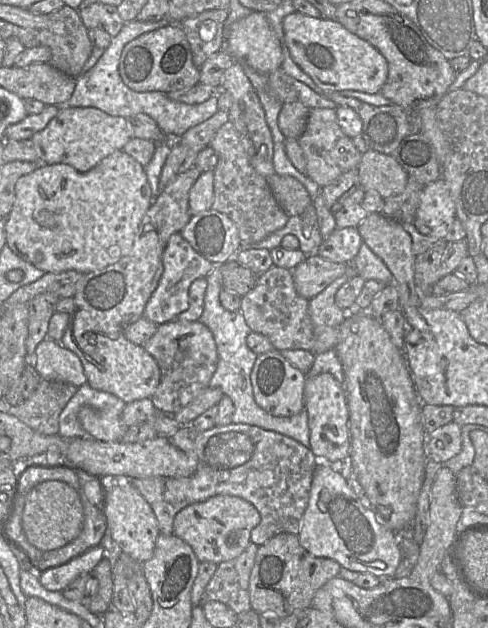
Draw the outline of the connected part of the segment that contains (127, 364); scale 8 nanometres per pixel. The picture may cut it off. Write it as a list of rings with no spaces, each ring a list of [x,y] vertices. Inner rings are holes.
[[[191,167],[165,186],[144,215],[128,255],[105,268],[84,273],[73,296],[76,309],[60,344],[75,353],[90,387],[111,393],[125,403],[151,398],[160,382],[155,359],[143,346],[129,341],[125,329],[144,316],[145,306],[157,288],[164,267],[162,255],[169,238],[191,219],[189,191],[201,172]]]

